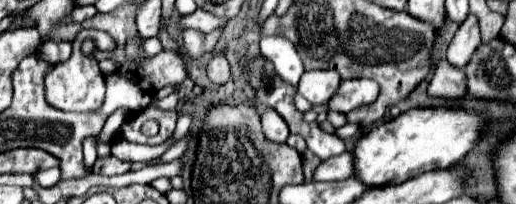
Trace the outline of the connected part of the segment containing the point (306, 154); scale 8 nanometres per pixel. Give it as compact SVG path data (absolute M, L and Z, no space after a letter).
M309 149L303 151L303 171L305 171L305 181L311 181L311 173L313 169L321 163L321 159L317 155L313 155Z

